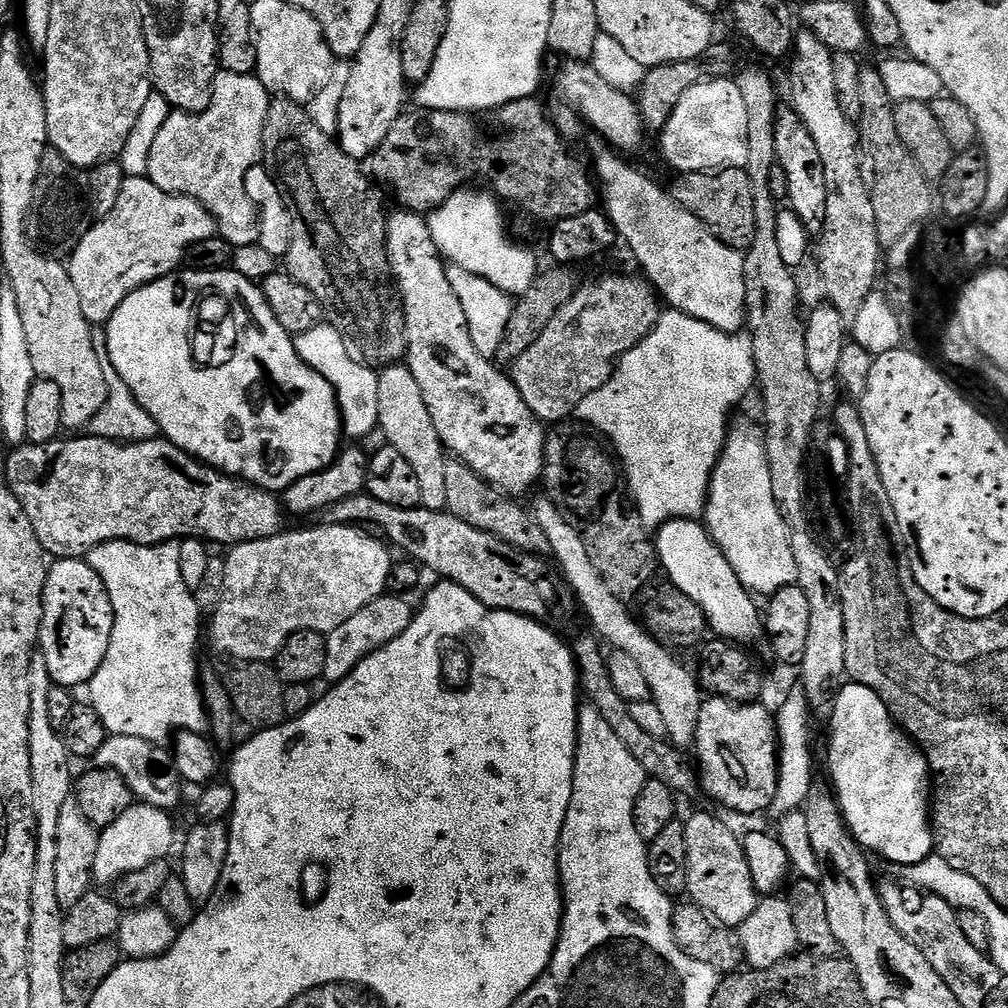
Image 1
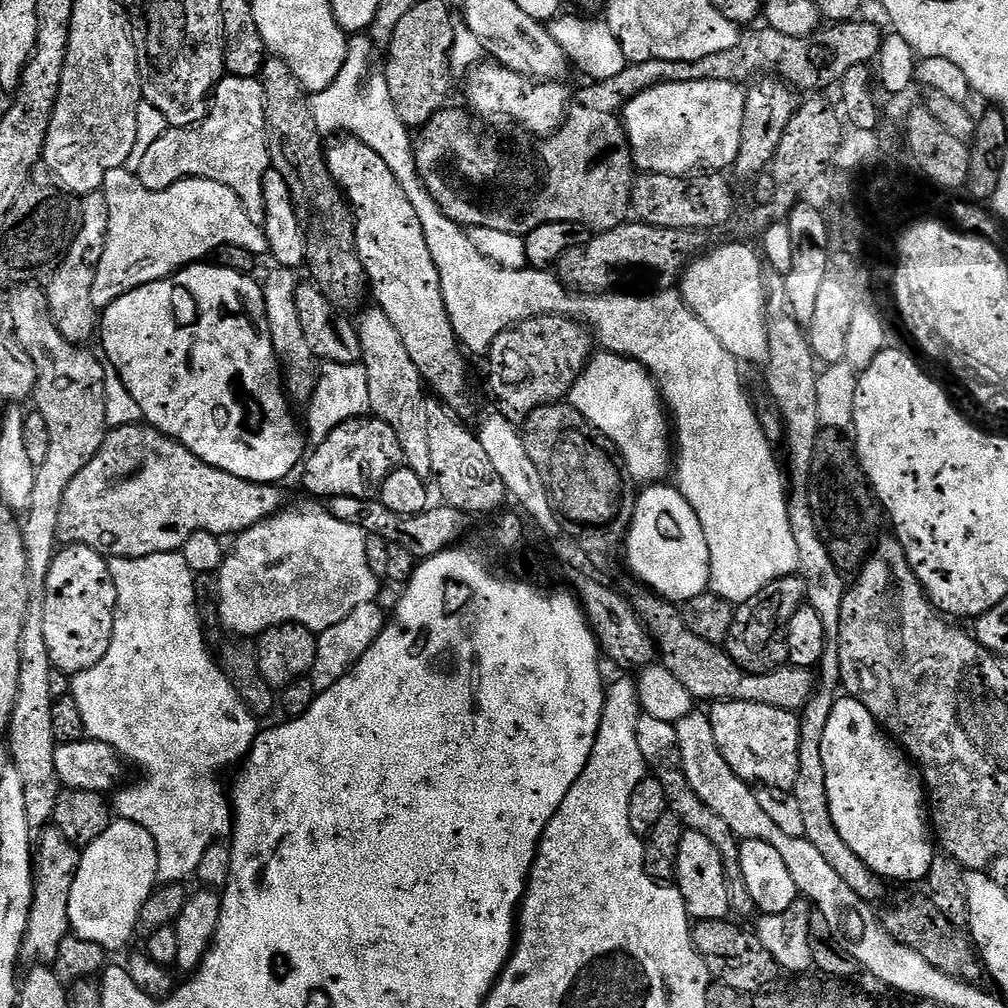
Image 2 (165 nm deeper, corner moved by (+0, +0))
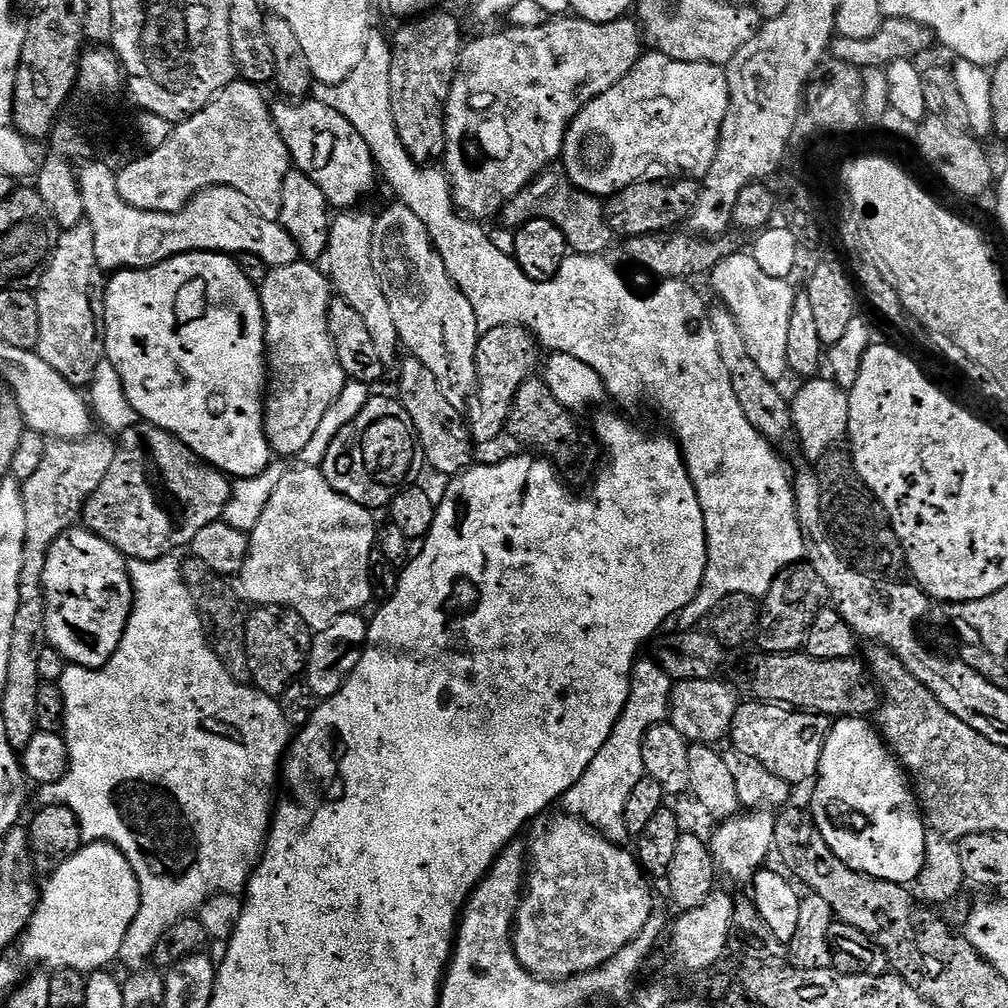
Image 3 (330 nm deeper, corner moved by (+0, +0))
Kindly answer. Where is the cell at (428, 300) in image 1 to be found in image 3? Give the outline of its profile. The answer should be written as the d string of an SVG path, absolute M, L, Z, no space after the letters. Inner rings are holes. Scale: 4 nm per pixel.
M304 98L299 102L280 102L271 105L272 120L280 136L286 142L286 150L295 171L306 174L322 194L326 194L329 205L336 210L352 210L363 196L368 196L378 184L376 159L372 157L366 138L338 114L315 98Z

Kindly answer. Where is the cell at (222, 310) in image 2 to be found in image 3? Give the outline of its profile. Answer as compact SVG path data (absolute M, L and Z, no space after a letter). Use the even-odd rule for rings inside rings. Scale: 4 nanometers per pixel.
M188 252L184 256L175 256L161 264L155 264L153 268L126 268L119 272L111 273L110 279L107 281L104 290L104 317L106 318L106 338L104 339L104 354L106 359L114 366L114 370L118 370L118 374L122 378L122 386L126 390L126 398L130 398L130 406L134 406L134 410L139 414L141 421L158 426L162 430L166 430L171 436L176 436L187 448L194 450L194 454L198 454L203 458L205 464L212 464L215 468L219 468L225 476L229 478L243 478L246 476L257 476L259 472L264 472L269 464L273 463L274 453L268 439L264 433L264 402L266 399L266 349L264 346L264 311L260 305L260 293L257 285L252 284L246 278L246 274L242 274L239 263L231 255L222 252Z

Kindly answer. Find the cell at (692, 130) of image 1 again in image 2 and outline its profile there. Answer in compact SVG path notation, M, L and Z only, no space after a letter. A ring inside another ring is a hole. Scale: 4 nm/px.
M721 80L670 82L647 88L624 106L622 119L628 147L632 150L635 167L641 173L657 172L667 176L716 174L735 165L742 146L742 118L746 110L746 92L741 85Z

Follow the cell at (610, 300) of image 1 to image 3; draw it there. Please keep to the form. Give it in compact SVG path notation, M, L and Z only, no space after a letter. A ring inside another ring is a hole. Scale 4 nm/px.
M518 324L498 326L494 330L483 333L476 343L476 383L478 385L478 401L480 400L480 416L470 420L470 431L473 441L496 440L508 427L508 415L516 397L516 391L533 379L535 370L541 363L541 349L538 341L527 328Z

